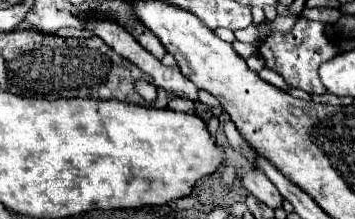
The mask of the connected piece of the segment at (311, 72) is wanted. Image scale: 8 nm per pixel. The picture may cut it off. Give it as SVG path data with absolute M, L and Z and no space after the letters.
M304 18L296 20L296 26L290 34L278 34L276 32L270 38L266 38L260 44L258 52L262 54L266 68L284 76L284 80L292 88L302 88L308 94L324 94L326 92L324 84L318 78L318 66L338 54L336 44L324 36L324 24L322 22L308 22Z

